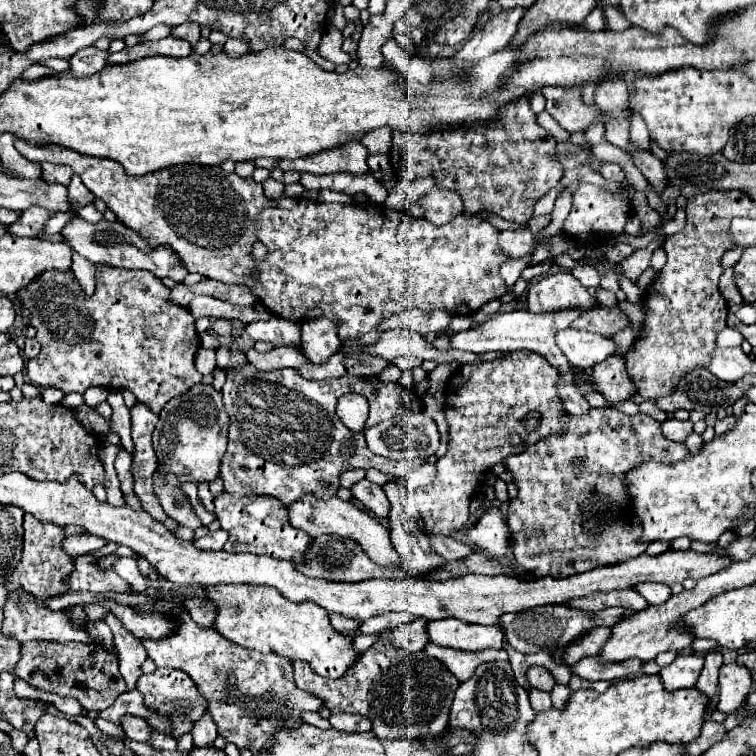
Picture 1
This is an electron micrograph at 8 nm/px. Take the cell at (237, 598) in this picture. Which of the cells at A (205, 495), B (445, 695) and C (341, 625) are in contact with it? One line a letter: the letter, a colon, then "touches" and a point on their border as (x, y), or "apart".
A: apart
B: touches (321, 674)
C: touches (332, 625)

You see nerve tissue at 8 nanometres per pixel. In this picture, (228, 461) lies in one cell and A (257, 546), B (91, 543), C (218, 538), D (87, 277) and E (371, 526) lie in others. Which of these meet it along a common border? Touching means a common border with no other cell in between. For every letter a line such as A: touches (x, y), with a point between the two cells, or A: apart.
A: touches (256, 494)
B: apart
C: apart
D: apart
E: touches (313, 494)

